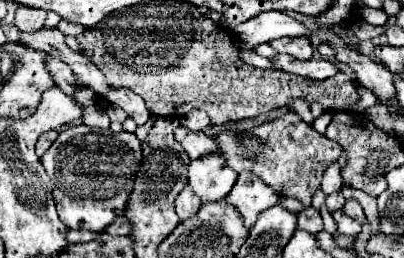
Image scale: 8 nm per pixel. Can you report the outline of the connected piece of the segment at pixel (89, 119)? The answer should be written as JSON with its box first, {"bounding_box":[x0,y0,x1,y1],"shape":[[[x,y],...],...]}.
{"bounding_box":[82,105,111,129],"shape":[[[95,105],[87,106],[83,109],[82,122],[91,128],[109,129],[111,121],[105,111],[100,110]]]}

